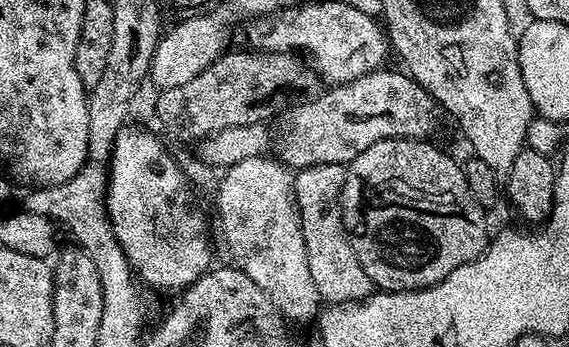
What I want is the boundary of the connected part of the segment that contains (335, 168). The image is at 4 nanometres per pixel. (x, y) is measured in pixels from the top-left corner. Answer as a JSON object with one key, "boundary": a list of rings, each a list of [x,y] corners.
{"boundary":[[[319,164],[309,168],[301,168],[295,173],[294,194],[300,211],[302,222],[302,238],[306,238],[306,258],[310,262],[310,275],[314,278],[314,286],[318,286],[321,301],[328,304],[354,304],[357,300],[364,300],[373,295],[374,285],[372,279],[362,270],[362,262],[358,262],[358,254],[348,241],[342,218],[342,186],[346,168],[343,164]]]}

